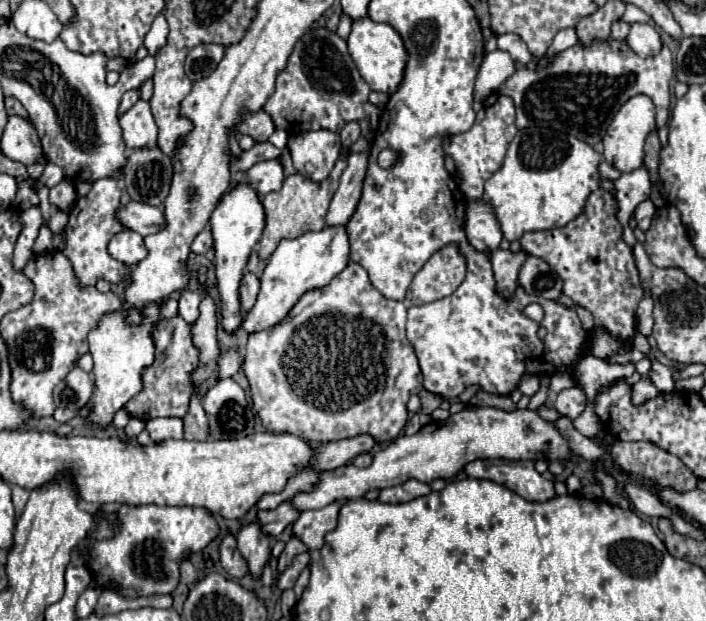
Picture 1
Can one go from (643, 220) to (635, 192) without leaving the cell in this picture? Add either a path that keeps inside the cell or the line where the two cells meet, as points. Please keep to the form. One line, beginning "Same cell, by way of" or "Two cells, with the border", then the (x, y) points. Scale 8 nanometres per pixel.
Two cells, with the border (633, 216), (633, 213), (635, 212), (637, 205), (639, 205), (639, 203), (642, 203), (644, 200), (650, 199)

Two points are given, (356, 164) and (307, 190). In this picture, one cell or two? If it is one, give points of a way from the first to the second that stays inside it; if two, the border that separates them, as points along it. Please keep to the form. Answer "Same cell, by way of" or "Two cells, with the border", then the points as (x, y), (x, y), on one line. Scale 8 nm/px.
Two cells, with the border (326, 226), (329, 205), (333, 195), (339, 188), (341, 175), (347, 168), (346, 157)

